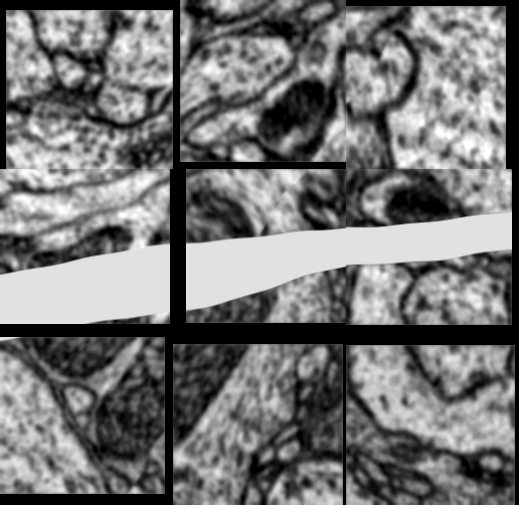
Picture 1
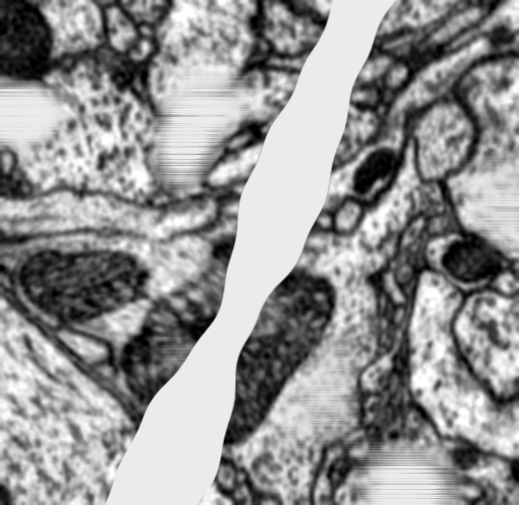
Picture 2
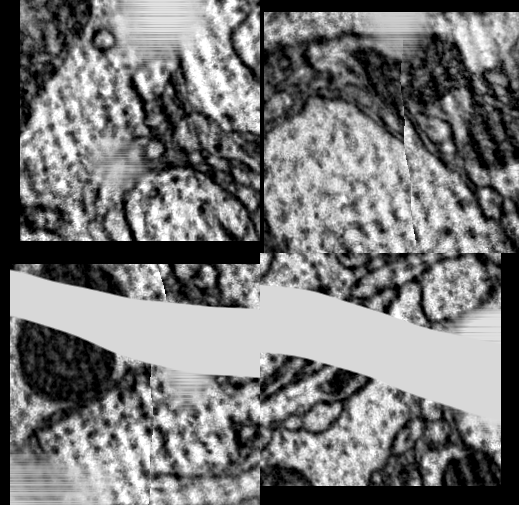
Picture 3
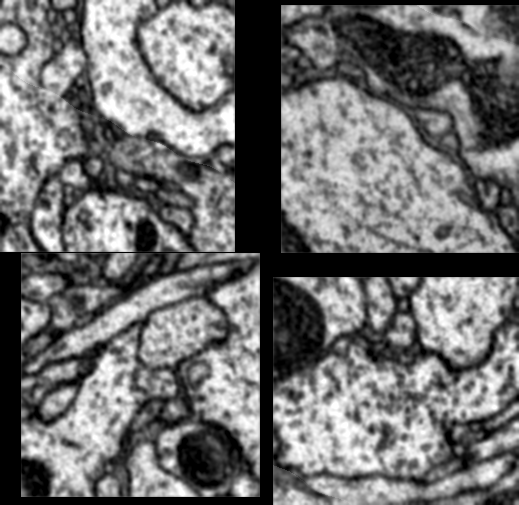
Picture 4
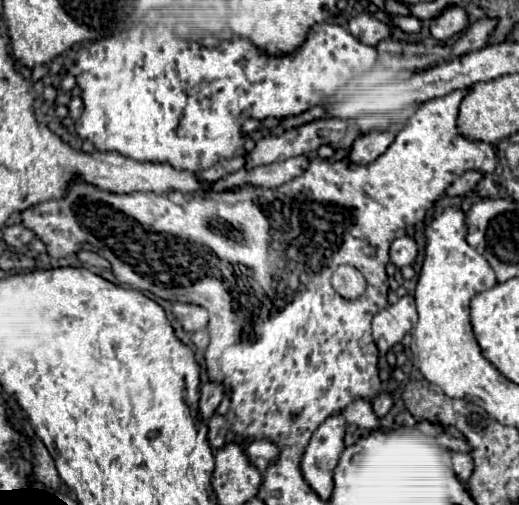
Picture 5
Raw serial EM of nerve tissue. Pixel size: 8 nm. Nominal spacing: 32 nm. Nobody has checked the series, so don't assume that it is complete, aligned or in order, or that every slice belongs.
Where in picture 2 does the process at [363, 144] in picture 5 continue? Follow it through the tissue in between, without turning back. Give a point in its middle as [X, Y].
[346, 218]

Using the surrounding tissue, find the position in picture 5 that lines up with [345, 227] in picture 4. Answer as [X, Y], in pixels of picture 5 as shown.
[71, 412]

